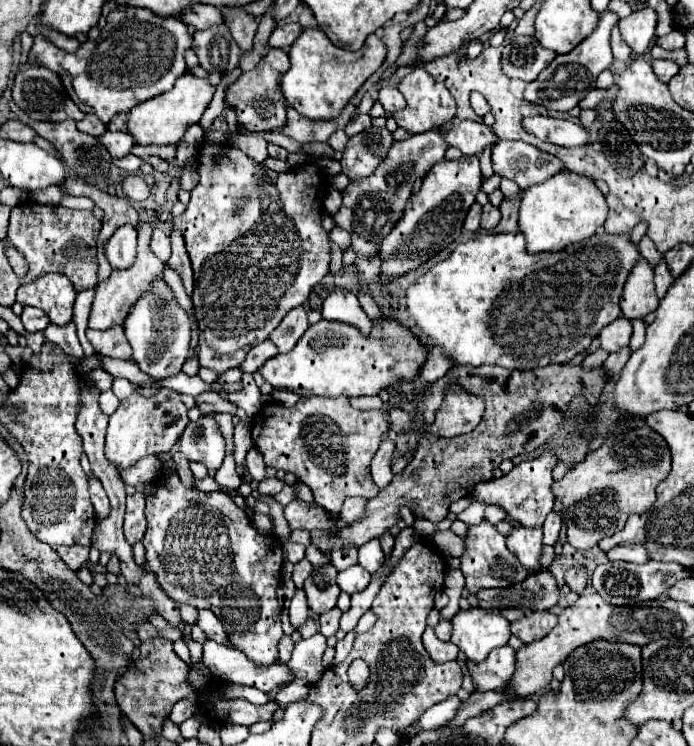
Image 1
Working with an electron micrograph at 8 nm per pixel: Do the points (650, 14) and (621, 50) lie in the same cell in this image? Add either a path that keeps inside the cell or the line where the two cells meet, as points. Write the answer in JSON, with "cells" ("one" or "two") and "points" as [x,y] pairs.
{"cells":"two","points":[[618,26],[623,41],[625,41],[625,43],[627,43],[627,45],[629,45],[629,47],[631,47],[632,49],[633,57]]}

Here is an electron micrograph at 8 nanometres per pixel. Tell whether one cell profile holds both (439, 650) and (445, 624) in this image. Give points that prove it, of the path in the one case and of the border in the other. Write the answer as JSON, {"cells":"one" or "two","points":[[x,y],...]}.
{"cells":"two","points":[[434,627],[435,633],[437,634],[437,637],[441,639],[441,641],[450,642]]}

